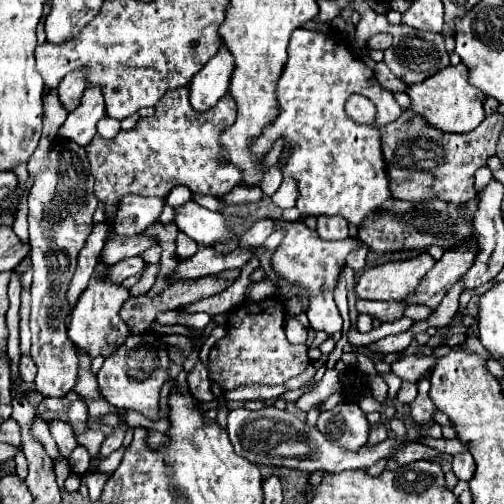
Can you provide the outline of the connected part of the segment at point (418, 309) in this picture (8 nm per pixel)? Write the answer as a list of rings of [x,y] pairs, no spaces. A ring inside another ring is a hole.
[[[407,305],[405,306],[404,316],[409,317],[414,322],[418,322],[427,319],[433,312],[434,310],[424,305]]]

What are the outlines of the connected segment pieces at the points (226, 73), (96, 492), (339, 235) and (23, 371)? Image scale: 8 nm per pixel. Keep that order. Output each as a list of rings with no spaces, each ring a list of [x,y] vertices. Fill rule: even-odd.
[[[220,47],[218,53],[206,63],[206,67],[194,75],[190,81],[190,103],[196,111],[214,107],[220,97],[228,93],[230,79],[234,71],[234,57],[226,47]]]
[[[86,473],[84,475],[84,481],[86,481],[86,485],[88,485],[88,491],[90,491],[90,501],[96,501],[98,497],[100,497],[100,491],[102,491],[102,487],[104,487],[104,483],[106,483],[106,479],[108,479],[110,475],[102,475],[102,473]]]
[[[318,217],[318,235],[326,241],[336,241],[336,239],[346,239],[348,237],[348,221],[336,217]]]
[[[22,357],[20,359],[20,379],[26,383],[34,383],[36,377],[36,365],[30,357]]]

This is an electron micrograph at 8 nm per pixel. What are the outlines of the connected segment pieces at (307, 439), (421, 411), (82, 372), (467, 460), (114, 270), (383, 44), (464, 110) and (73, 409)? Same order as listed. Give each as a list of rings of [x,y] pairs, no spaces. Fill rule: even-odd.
[[[264,407],[260,411],[250,409],[234,409],[228,415],[228,427],[230,443],[234,445],[236,455],[248,459],[254,465],[270,465],[270,467],[294,467],[304,469],[308,473],[316,469],[324,469],[328,473],[340,473],[346,469],[368,469],[378,459],[384,459],[392,447],[396,447],[396,439],[386,439],[384,443],[368,449],[360,447],[360,451],[344,451],[336,445],[332,445],[316,427],[308,427],[298,415],[290,411],[282,411],[276,407]]]
[[[426,375],[418,381],[418,397],[410,403],[410,417],[418,427],[434,423],[436,405],[432,403],[428,391],[430,391],[430,375]]]
[[[76,349],[76,355],[78,355],[78,379],[76,379],[74,391],[84,399],[104,399],[100,395],[96,373],[92,371],[92,359],[88,357],[88,353],[80,349]]]
[[[460,453],[460,455],[454,455],[454,461],[452,461],[452,471],[458,479],[462,481],[470,481],[474,471],[476,471],[476,463],[474,463],[474,457],[470,453]]]
[[[132,257],[132,259],[124,259],[116,265],[110,265],[108,271],[108,279],[112,279],[114,283],[122,283],[124,279],[128,279],[130,275],[138,275],[142,269],[146,267],[142,257]]]
[[[378,33],[378,35],[372,35],[372,39],[368,39],[370,49],[386,51],[390,45],[392,45],[392,35],[388,35],[388,33]]]
[[[464,63],[458,65],[448,65],[442,71],[434,73],[422,83],[410,85],[408,95],[412,97],[412,109],[422,115],[430,125],[448,131],[448,133],[466,133],[476,129],[482,119],[486,117],[484,113],[484,93],[468,83],[468,67]]]
[[[78,399],[68,405],[68,421],[76,435],[82,435],[84,431],[88,431],[88,417],[90,417],[88,405],[84,403],[84,399]]]

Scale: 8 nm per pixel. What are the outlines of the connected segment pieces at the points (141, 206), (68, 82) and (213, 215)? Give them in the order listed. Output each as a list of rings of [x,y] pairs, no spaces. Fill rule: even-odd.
[[[124,197],[118,205],[114,231],[116,235],[132,237],[142,235],[150,225],[154,225],[164,209],[164,199],[158,197]]]
[[[72,71],[68,77],[64,77],[62,79],[62,83],[58,85],[58,95],[60,95],[60,101],[64,103],[64,107],[68,109],[68,111],[72,111],[72,109],[76,109],[78,107],[78,103],[80,103],[80,99],[82,99],[82,93],[86,91],[86,85],[88,85],[88,81],[84,79],[88,75],[88,71]]]
[[[194,201],[176,207],[174,223],[202,247],[214,247],[214,243],[240,237],[244,231],[244,217],[226,217],[218,211],[204,209]]]

